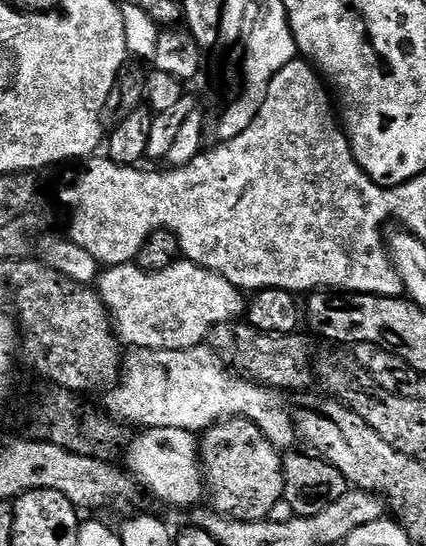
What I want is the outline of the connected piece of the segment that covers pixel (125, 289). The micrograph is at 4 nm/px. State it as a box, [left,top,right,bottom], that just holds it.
[97,259,245,349]

